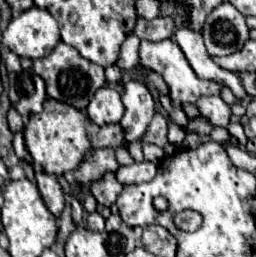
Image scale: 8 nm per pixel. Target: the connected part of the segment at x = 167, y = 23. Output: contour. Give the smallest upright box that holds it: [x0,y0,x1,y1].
[134,17,174,41]

